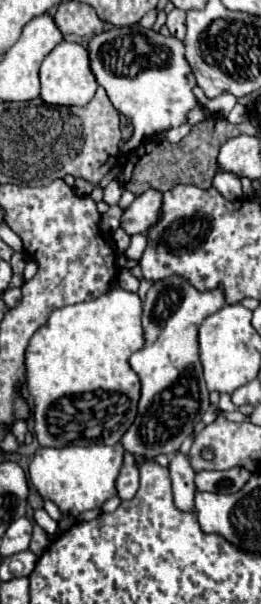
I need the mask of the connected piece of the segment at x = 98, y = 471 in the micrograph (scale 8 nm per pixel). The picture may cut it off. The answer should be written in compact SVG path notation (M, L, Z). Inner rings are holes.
M67 446L67 448L39 448L29 464L29 478L35 490L45 500L53 500L67 516L79 516L85 510L101 508L101 504L117 494L115 480L121 468L123 446Z

